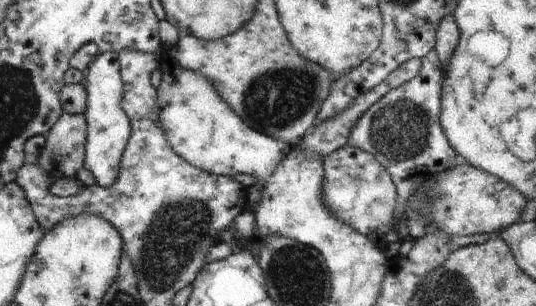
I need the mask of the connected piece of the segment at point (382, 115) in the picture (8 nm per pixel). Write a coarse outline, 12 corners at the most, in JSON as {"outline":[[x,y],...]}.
{"outline":[[435,50],[355,122],[347,145],[391,176],[393,226],[425,178],[460,163],[440,123]]}

